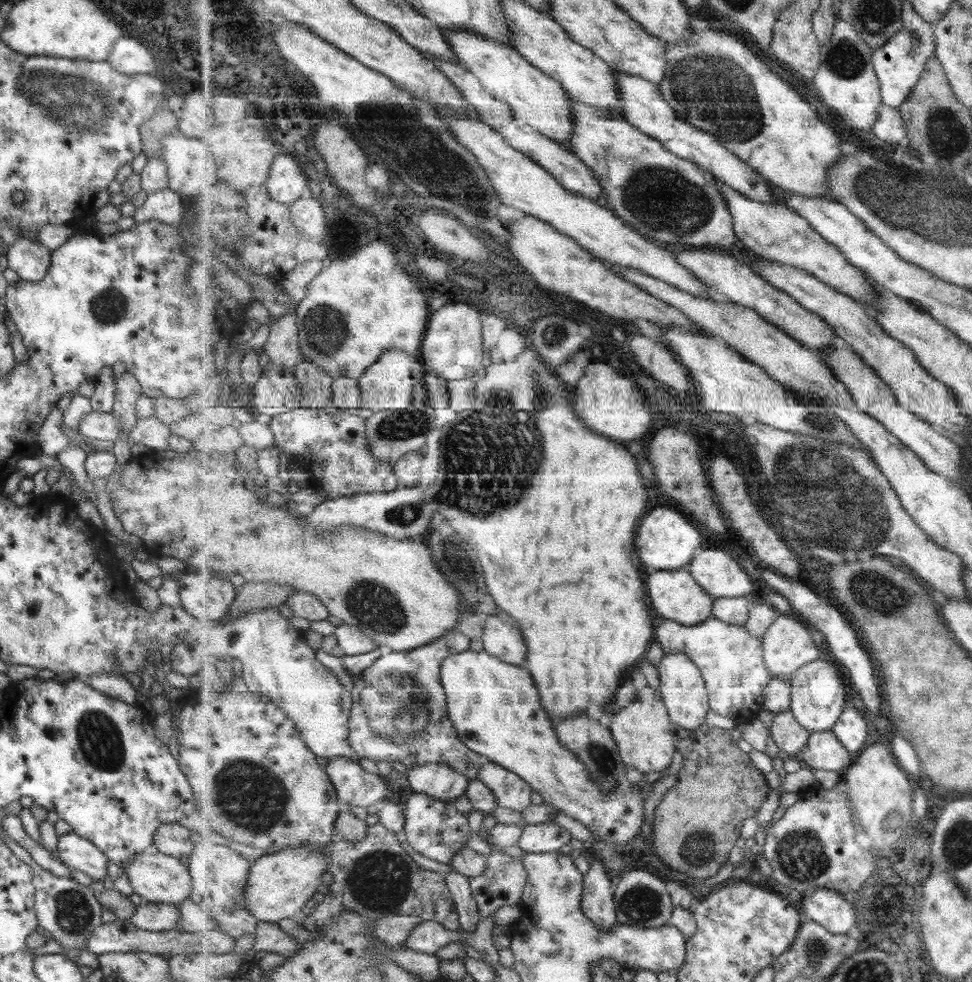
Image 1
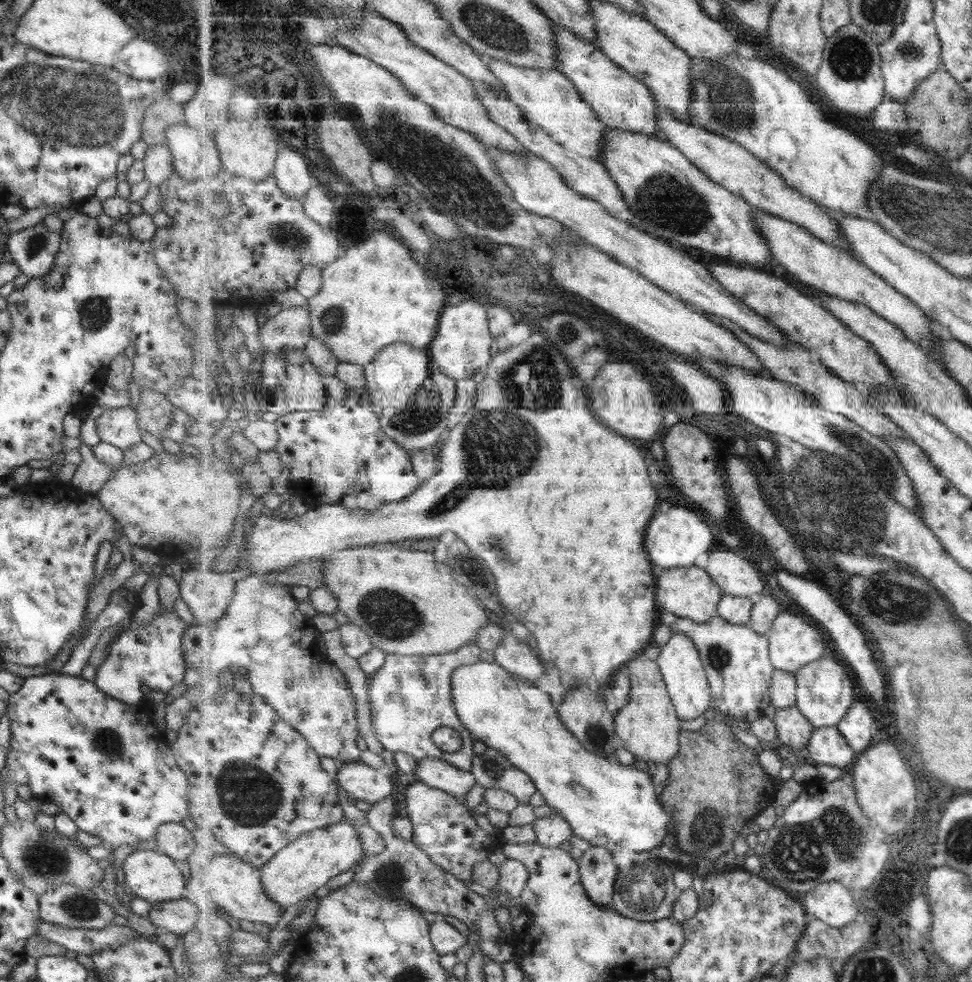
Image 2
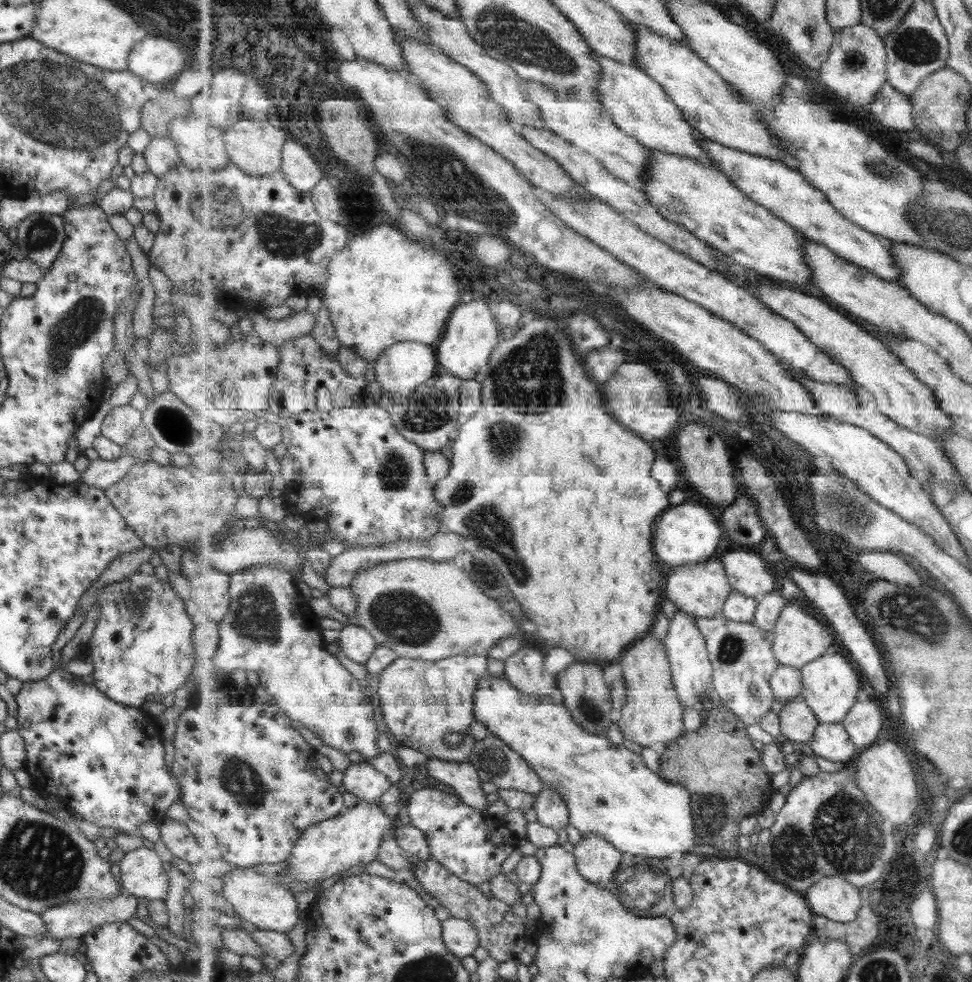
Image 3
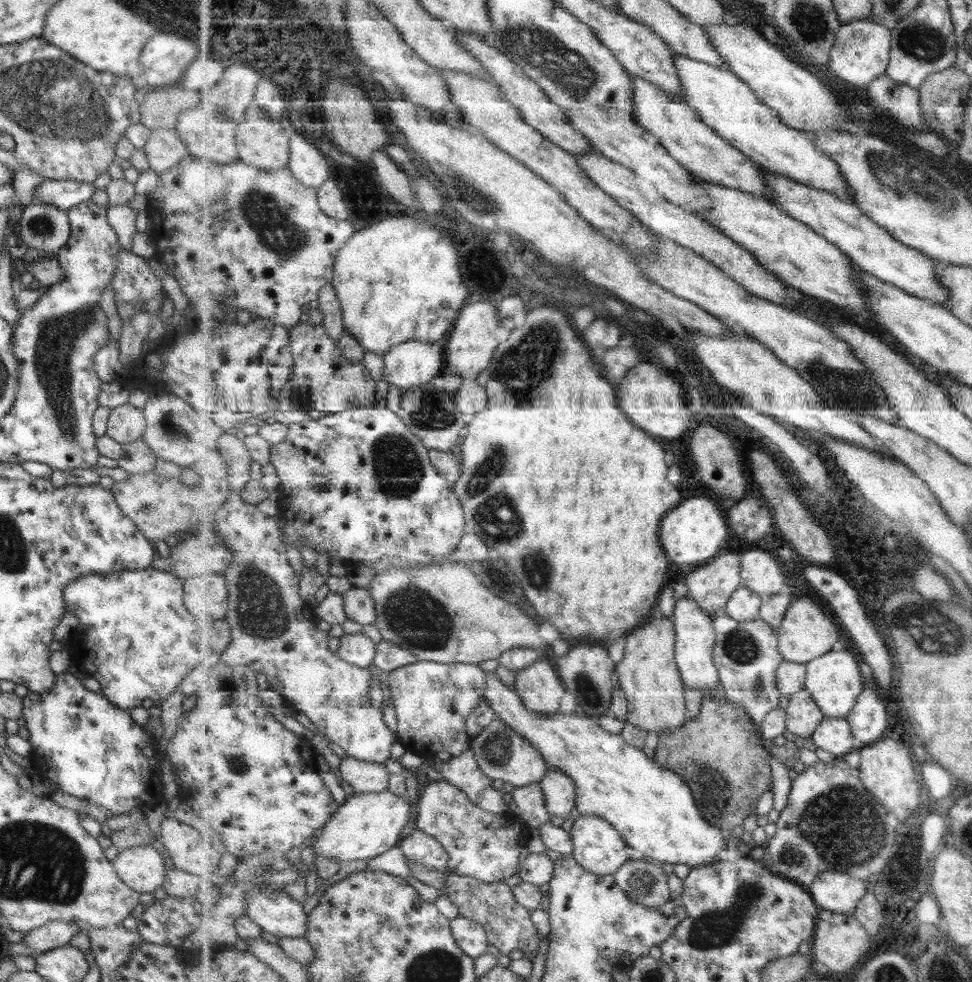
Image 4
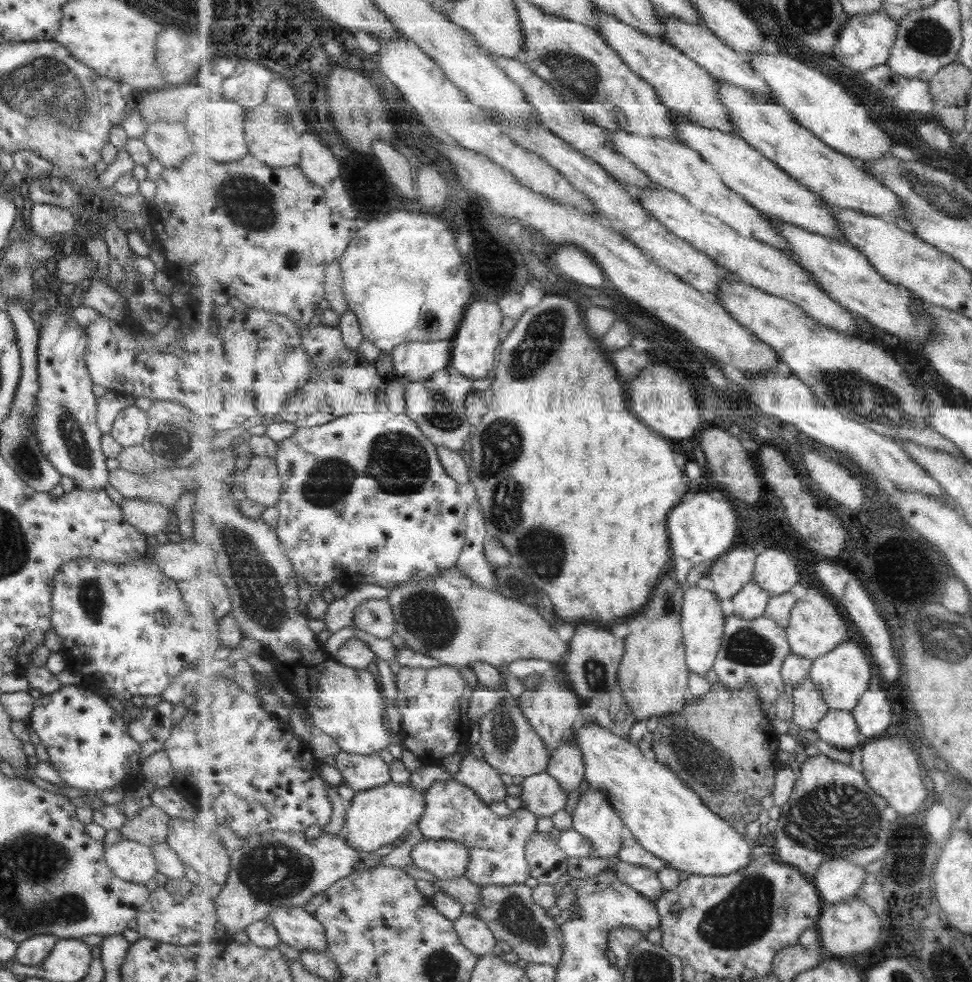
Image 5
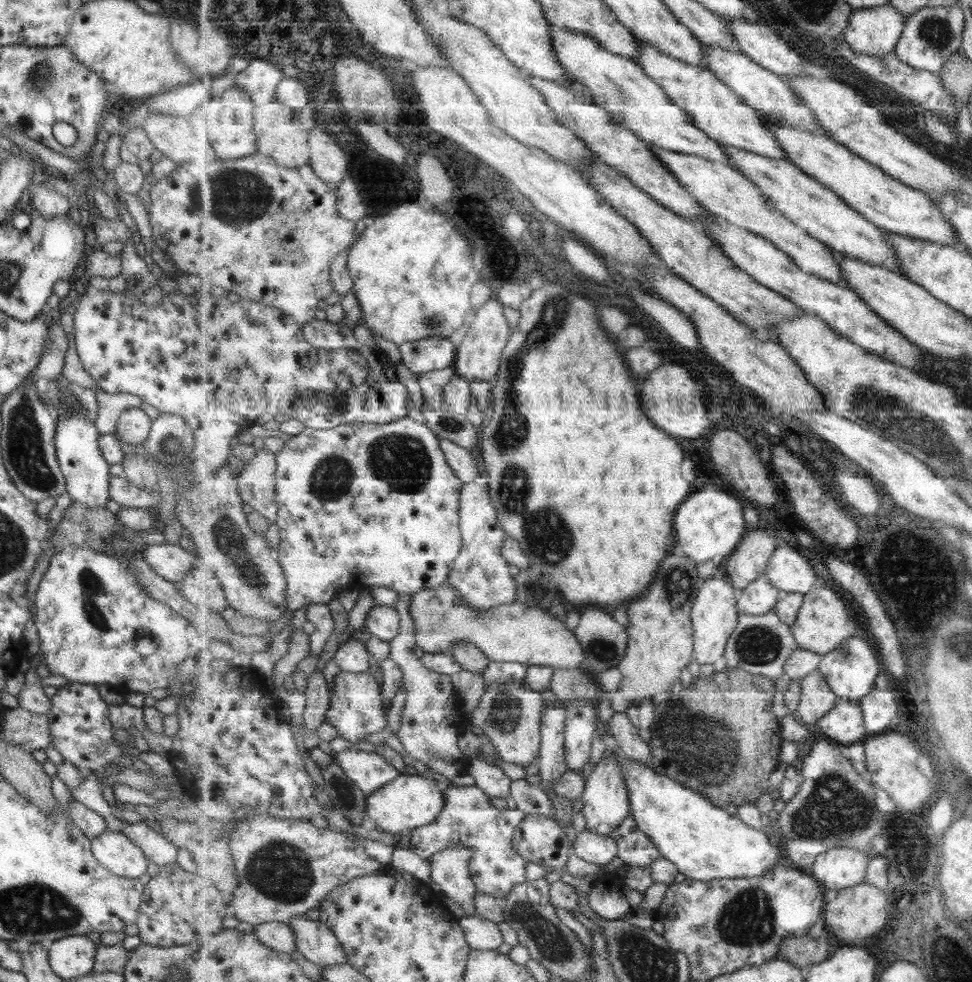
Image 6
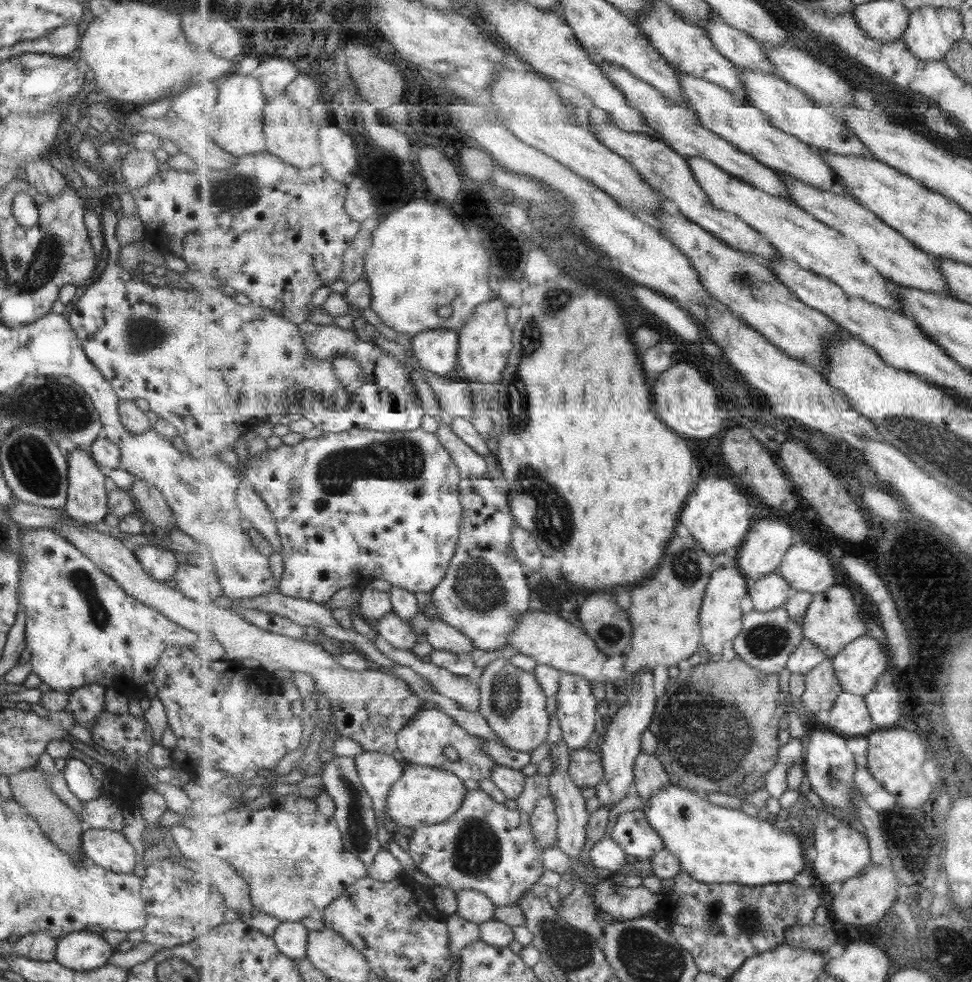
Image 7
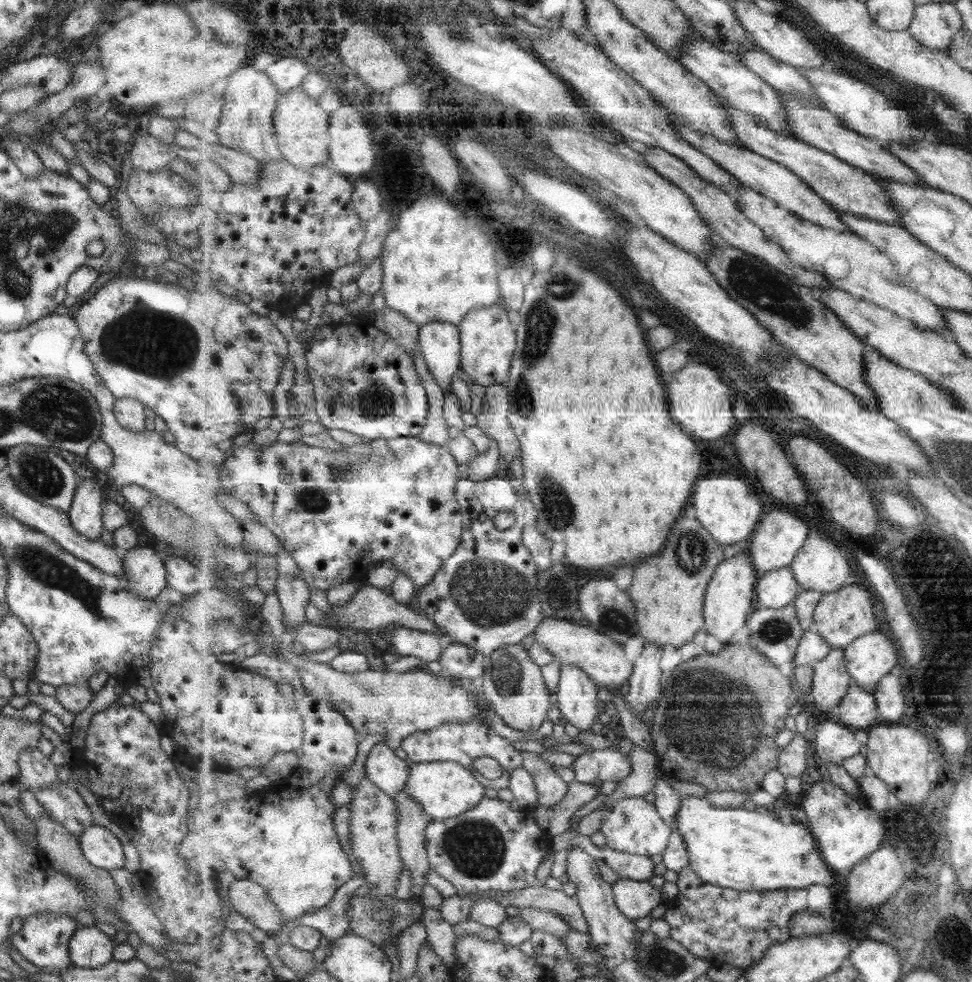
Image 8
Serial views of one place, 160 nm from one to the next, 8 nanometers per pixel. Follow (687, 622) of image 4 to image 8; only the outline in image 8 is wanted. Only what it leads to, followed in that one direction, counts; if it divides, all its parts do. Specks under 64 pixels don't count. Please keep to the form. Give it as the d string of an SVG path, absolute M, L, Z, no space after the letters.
M747 552L727 557L715 571L714 578L708 586L704 602L704 630L713 635L724 645L735 637L737 630L748 625L747 614L753 612L753 596L757 593L759 580L753 559Z

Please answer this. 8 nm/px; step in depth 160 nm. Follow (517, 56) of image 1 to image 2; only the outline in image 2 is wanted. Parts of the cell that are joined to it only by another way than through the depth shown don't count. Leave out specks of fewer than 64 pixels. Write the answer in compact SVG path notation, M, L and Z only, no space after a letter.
M483 56L490 69L501 79L504 95L520 106L526 117L542 126L551 137L563 147L585 158L603 159L603 146L607 141L608 124L603 122L594 107L582 98L575 83L557 69L532 69L517 66L496 58Z

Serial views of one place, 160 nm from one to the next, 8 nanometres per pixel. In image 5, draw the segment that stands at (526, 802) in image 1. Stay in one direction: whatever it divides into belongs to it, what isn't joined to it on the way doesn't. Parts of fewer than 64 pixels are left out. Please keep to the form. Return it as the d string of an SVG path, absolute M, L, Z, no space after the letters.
M507 697L500 702L495 710L489 710L479 720L480 739L478 744L484 751L484 760L497 771L512 776L524 778L548 771L551 750L542 739L542 735L534 729L522 707L518 706L518 699Z

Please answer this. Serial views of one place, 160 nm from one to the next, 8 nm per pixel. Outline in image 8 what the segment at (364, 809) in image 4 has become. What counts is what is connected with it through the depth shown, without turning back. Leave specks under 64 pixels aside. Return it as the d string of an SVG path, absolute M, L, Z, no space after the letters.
M459 762L413 763L406 792L416 798L435 821L453 818L474 809L485 798L485 787L476 774Z

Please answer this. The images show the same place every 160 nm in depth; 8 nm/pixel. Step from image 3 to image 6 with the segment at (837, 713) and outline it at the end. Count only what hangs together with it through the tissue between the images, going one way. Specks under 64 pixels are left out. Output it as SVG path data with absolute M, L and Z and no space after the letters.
M857 636L847 640L834 652L825 655L818 669L821 674L826 675L827 683L830 684L835 695L859 704L877 687L881 662L877 658L877 652L869 644L869 640L865 640L865 636Z

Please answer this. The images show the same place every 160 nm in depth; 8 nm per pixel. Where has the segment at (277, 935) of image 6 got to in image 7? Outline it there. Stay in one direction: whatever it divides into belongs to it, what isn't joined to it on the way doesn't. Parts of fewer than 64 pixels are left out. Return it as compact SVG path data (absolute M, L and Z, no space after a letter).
M281 922L272 937L283 954L301 959L307 957L309 931L301 922Z

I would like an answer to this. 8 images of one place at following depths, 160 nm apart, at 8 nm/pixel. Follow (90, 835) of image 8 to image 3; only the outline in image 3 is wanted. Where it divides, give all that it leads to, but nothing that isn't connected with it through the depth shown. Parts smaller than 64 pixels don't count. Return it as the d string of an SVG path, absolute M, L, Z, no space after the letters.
M138 847L124 853L116 861L119 867L121 888L124 893L137 898L145 898L146 901L164 900L168 891L168 866L161 862L153 849Z

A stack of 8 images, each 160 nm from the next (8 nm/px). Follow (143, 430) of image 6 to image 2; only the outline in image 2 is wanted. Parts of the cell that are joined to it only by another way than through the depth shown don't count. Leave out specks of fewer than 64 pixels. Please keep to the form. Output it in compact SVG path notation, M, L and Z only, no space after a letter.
M130 406L118 409L103 408L95 422L95 434L100 441L119 448L122 452L140 441L136 412Z

